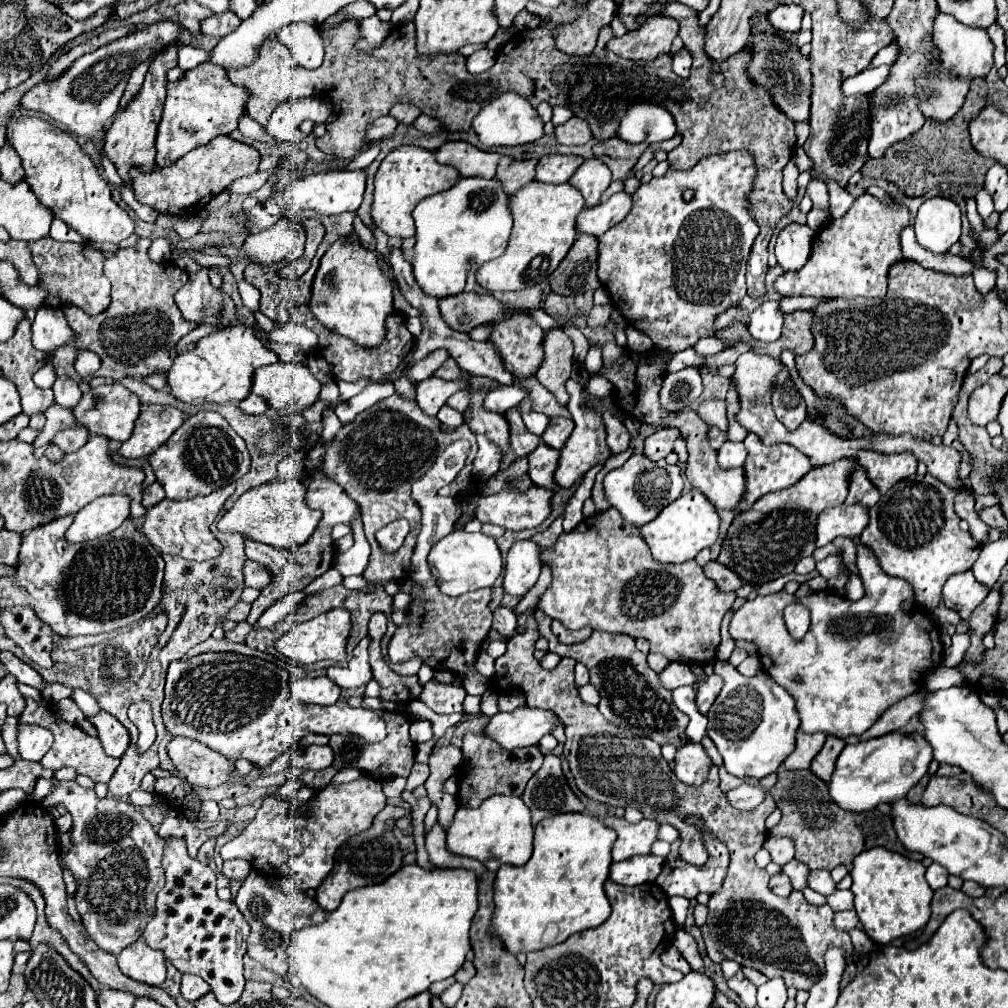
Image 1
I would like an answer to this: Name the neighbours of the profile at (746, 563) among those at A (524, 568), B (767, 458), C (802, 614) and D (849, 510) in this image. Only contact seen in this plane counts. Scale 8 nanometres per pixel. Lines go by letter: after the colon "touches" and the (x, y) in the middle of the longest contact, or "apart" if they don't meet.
A: apart
B: touches (777, 490)
C: apart
D: touches (818, 516)

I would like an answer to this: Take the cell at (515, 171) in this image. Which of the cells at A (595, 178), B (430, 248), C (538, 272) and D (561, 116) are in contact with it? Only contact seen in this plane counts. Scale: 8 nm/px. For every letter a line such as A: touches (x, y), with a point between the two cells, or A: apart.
A: apart
B: touches (502, 185)
C: touches (522, 187)
D: apart

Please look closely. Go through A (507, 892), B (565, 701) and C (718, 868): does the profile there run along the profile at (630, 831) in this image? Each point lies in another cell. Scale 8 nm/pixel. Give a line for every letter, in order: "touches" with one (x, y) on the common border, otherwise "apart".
A: touches (615, 834)
B: touches (652, 819)
C: apart

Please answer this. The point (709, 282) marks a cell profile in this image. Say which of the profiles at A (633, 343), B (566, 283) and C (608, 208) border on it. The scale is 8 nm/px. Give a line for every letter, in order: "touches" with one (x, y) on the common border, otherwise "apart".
A: touches (643, 332)
B: touches (597, 262)
C: touches (620, 220)

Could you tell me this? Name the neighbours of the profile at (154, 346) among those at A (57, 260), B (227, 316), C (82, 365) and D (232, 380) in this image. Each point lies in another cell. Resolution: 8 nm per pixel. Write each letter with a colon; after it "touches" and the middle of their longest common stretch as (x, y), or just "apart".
A: touches (111, 295)
B: touches (178, 307)
C: touches (94, 353)
D: touches (172, 364)

